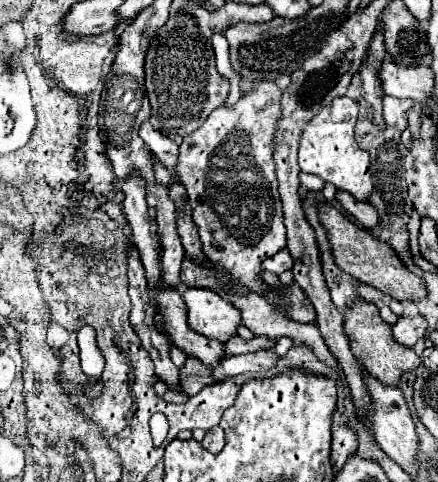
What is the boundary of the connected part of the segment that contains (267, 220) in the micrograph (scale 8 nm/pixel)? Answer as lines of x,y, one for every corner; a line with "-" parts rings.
274,80
256,82
256,88
242,94
236,104
218,106
196,132
184,136
176,162
176,174
192,200
204,254
266,298
278,298
278,294
258,280
260,264
286,246
274,164
274,136
282,118
280,98
282,90

